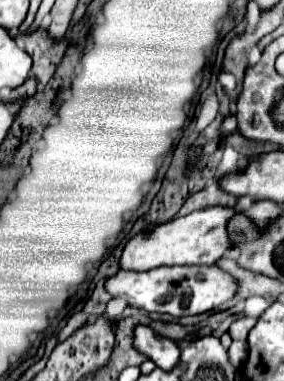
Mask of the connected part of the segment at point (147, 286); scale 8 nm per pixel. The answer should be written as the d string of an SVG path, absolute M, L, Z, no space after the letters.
M161 266L147 272L133 272L133 270L119 270L105 282L105 290L115 298L127 298L129 306L143 308L145 312L169 312L173 316L187 316L187 314L201 314L205 310L217 308L221 302L229 300L235 294L235 280L229 278L217 266Z

